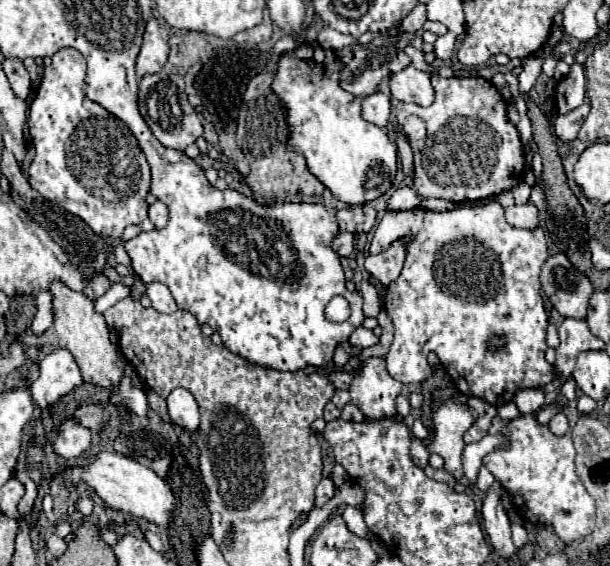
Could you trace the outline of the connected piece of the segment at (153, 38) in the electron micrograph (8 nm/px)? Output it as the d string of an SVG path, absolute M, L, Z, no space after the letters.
M151 17L147 21L141 53L137 57L137 67L135 67L137 69L137 77L159 73L161 67L167 63L167 55L169 55L167 39L163 39L163 35L161 35L159 21L155 17Z

